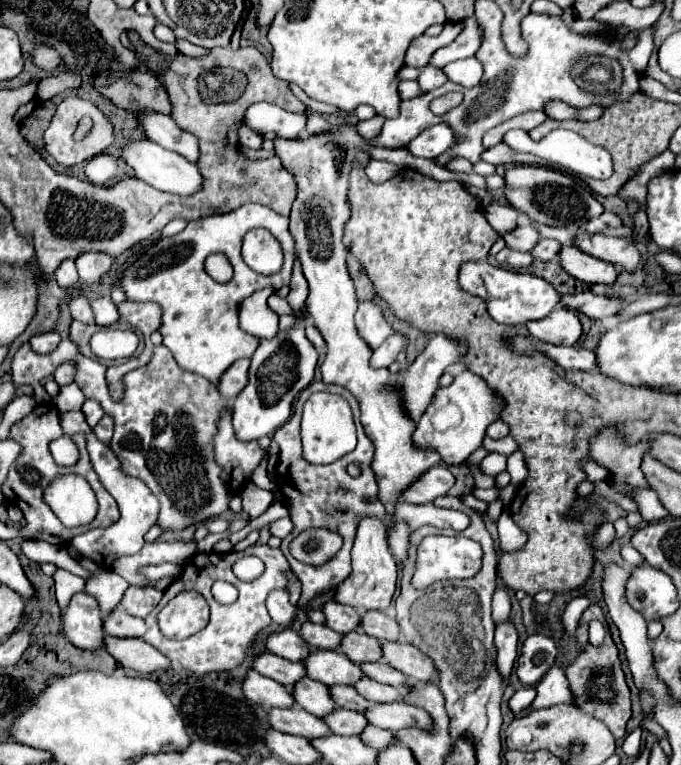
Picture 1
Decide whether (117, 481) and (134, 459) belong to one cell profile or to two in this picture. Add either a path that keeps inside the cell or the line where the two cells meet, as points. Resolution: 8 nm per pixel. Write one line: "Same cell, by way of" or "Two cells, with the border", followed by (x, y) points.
Two cells, with the border (110, 444), (111, 450), (122, 464), (123, 472), (132, 477), (137, 477), (139, 480), (144, 480), (144, 483), (155, 492), (160, 502), (157, 524)

